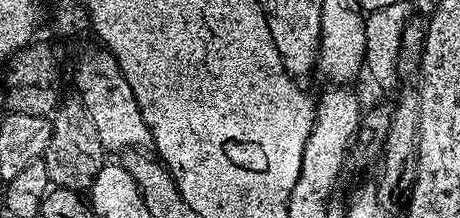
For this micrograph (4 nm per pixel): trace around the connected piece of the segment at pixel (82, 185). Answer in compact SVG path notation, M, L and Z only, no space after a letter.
M67 97L51 117L52 136L49 138L49 146L45 149L42 161L53 187L86 192L91 189L97 173L104 167L108 152L100 144L100 136L96 132L96 124L92 124L88 108L81 97L73 97Z

